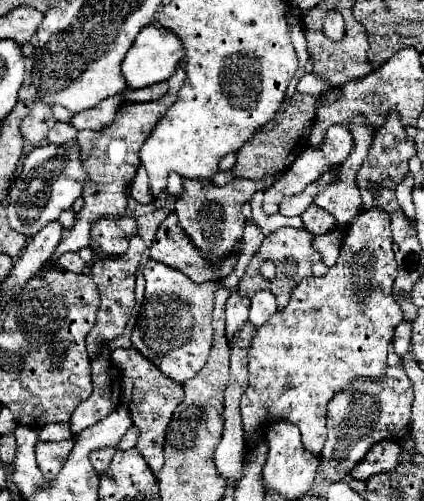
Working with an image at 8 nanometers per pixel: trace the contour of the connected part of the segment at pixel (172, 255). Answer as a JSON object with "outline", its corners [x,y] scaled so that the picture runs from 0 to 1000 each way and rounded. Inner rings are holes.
{"outline":[[[399,425],[399,433],[380,445],[370,469],[366,469],[366,481],[351,497],[351,513],[361,521],[375,521],[375,525],[389,525],[394,533],[408,533],[408,537],[422,537],[427,545],[436,545],[450,561],[460,565],[479,565],[479,561],[502,561],[502,557],[526,557],[535,553],[559,521],[564,521],[564,509],[568,509],[568,497],[573,497],[573,481],[564,481],[564,493],[550,497],[545,505],[535,505],[526,517],[512,517],[512,521],[493,521],[474,497],[460,497],[460,489],[450,489],[450,477],[441,473],[441,465],[432,465],[432,457],[422,457],[422,437],[413,433],[413,425]]]}

